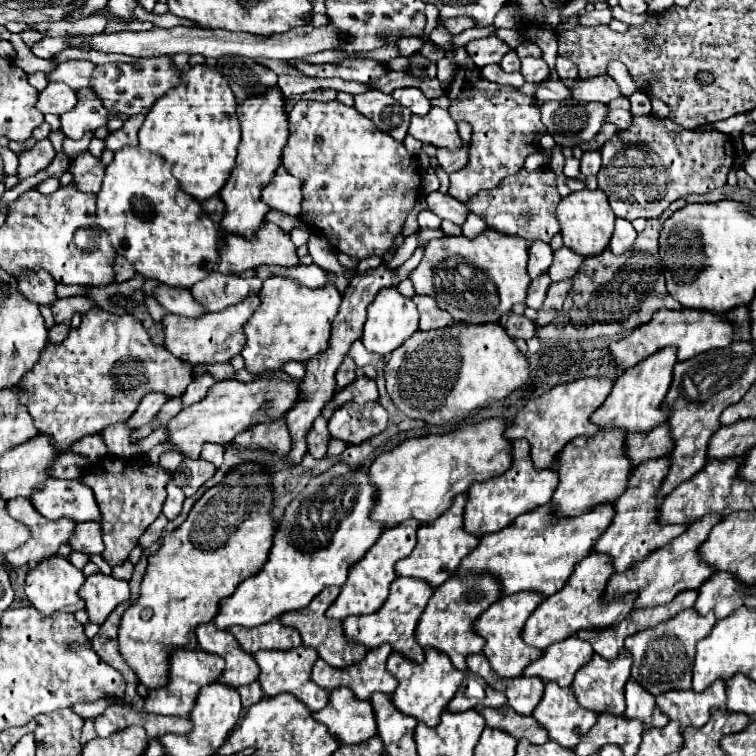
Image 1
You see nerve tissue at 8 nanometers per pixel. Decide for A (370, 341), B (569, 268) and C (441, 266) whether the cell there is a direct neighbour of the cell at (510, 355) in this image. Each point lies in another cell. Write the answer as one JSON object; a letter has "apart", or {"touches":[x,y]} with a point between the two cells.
{"A":{"touches":[402,343]},"B":"apart","C":{"touches":[476,323]}}

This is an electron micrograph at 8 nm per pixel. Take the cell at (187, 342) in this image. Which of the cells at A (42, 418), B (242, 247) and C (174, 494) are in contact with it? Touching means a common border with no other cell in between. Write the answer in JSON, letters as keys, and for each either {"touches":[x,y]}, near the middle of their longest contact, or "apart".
{"A":{"touches":[177,356]},"B":"apart","C":"apart"}

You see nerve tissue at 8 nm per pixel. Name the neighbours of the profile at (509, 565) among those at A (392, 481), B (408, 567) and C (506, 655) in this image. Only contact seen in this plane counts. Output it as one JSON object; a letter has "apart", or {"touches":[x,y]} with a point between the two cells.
{"A":"apart","B":{"touches":[467,556]},"C":{"touches":[525,591]}}

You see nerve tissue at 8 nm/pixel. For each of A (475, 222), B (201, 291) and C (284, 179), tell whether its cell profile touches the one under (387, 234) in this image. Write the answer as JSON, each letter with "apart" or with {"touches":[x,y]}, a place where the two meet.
{"A":"apart","B":"apart","C":{"touches":[301,188]}}

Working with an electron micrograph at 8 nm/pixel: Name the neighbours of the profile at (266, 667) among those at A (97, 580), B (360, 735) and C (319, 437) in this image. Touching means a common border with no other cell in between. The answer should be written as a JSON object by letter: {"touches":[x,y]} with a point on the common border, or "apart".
{"A":"apart","B":{"touches":[326,703]},"C":"apart"}

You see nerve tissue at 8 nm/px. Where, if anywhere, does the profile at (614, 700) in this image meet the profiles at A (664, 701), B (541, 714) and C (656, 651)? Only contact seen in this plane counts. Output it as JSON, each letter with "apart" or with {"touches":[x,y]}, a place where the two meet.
{"A":"apart","B":{"touches":[580,703]},"C":{"touches":[632,660]}}

